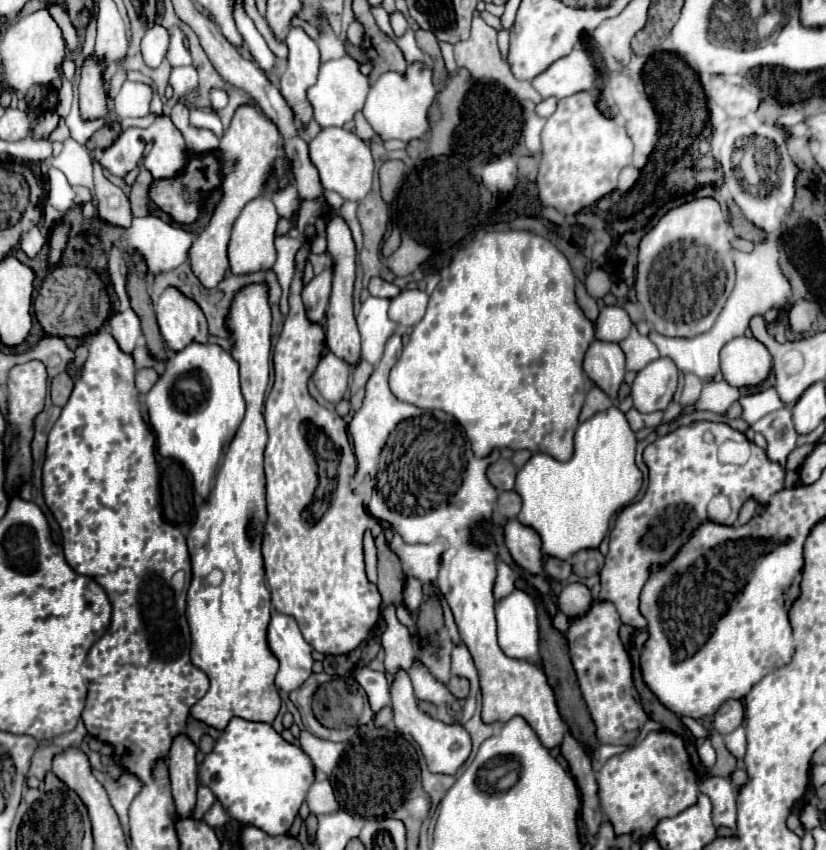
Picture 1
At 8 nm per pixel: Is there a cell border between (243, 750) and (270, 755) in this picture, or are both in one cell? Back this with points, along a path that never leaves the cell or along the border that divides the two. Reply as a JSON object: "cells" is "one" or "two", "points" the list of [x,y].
{"cells":"one","points":[[259,752]]}

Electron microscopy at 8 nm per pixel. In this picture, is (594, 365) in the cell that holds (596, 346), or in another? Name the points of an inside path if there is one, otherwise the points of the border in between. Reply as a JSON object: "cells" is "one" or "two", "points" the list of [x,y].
{"cells":"one","points":[[593,356]]}

